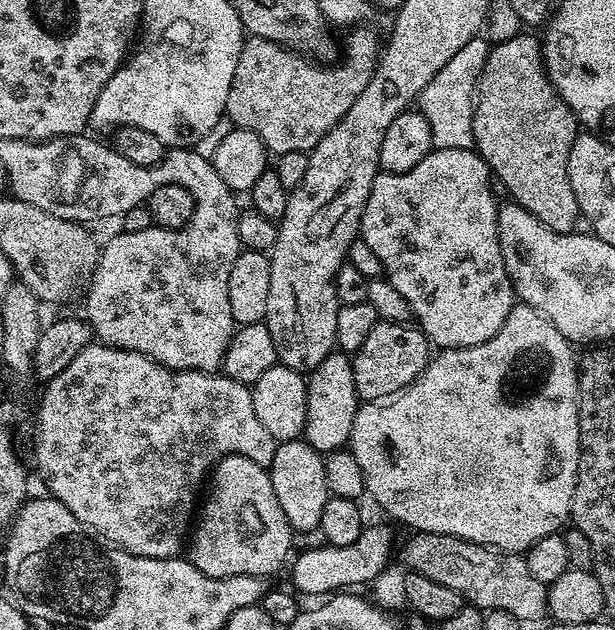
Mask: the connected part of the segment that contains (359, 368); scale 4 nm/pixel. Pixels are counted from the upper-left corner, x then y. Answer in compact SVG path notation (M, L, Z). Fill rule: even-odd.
M380 320L366 336L361 350L353 353L353 382L357 386L360 401L370 402L394 396L402 388L414 384L425 370L432 352L427 335L414 323L398 324L392 320Z

